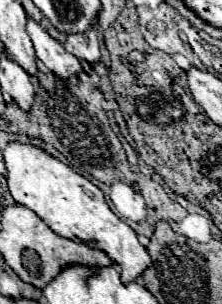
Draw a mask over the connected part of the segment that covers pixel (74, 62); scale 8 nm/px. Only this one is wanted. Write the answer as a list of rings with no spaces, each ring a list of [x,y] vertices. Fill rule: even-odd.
[[[29,20],[27,26],[25,26],[31,42],[33,42],[33,48],[35,48],[35,56],[55,74],[59,76],[61,80],[75,80],[83,68],[81,68],[81,62],[69,54],[57,40],[53,40],[35,20]]]

